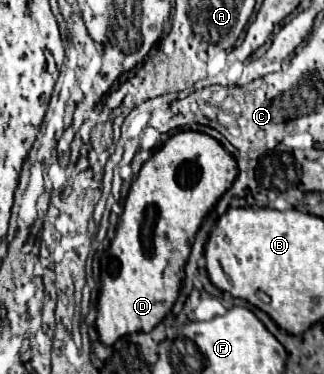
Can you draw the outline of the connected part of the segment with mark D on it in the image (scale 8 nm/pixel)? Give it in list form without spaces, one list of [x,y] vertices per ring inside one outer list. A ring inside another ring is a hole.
[[[199,131],[175,133],[141,167],[139,177],[133,181],[129,189],[115,239],[111,241],[111,247],[105,251],[101,259],[101,293],[97,305],[97,333],[101,343],[113,345],[123,335],[151,331],[173,309],[185,275],[181,271],[189,259],[191,245],[201,227],[201,221],[209,213],[209,209],[221,199],[221,195],[233,185],[237,175],[237,161],[221,147],[219,141]]]

